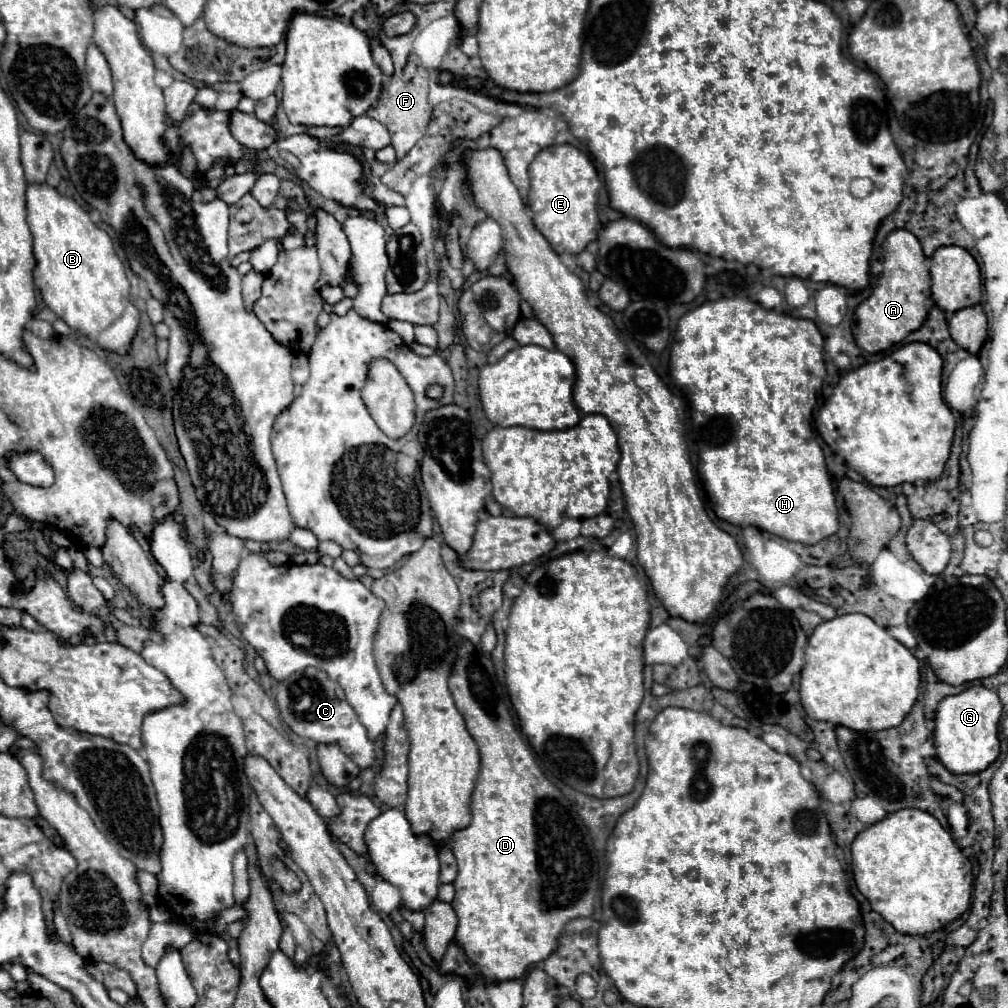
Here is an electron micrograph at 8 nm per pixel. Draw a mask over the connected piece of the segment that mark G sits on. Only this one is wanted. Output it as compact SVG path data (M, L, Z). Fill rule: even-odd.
M973 686L961 694L947 696L939 702L935 714L935 750L941 764L951 774L977 774L993 764L999 756L999 720L1001 702L995 690Z

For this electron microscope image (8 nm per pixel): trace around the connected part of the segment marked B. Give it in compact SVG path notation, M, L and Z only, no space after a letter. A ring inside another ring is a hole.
M29 184L27 186L27 224L31 228L31 234L33 234L33 254L35 254L35 260L37 260L37 266L33 270L33 276L35 276L35 284L39 286L41 290L41 296L43 296L43 302L73 330L77 330L79 334L91 338L95 344L99 344L103 350L109 350L109 352L117 352L117 354L123 354L123 350L127 350L127 346L131 346L131 338L135 338L135 330L139 328L139 310L131 304L129 300L129 280L125 276L125 268L123 268L123 262L117 258L115 254L115 248L113 248L113 242L109 238L109 234L105 230L101 230L99 226L95 226L87 214L87 210L83 210L73 198L69 196L61 196L55 188L47 186L47 184Z

